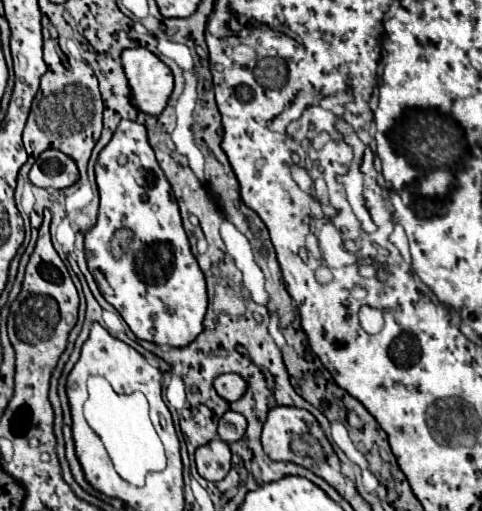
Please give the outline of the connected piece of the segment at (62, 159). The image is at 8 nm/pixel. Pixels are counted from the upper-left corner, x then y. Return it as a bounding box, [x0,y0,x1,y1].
[28,148,78,188]

